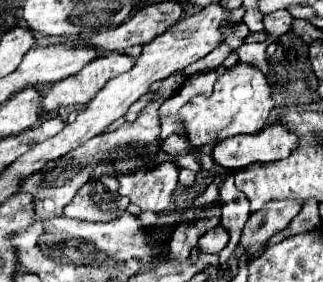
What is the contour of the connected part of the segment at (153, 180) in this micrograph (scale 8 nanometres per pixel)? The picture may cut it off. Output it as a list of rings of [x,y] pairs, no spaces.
[[[163,162],[153,170],[137,170],[135,174],[119,176],[121,196],[127,196],[131,204],[137,204],[143,212],[167,212],[175,194],[179,168],[171,162]]]

